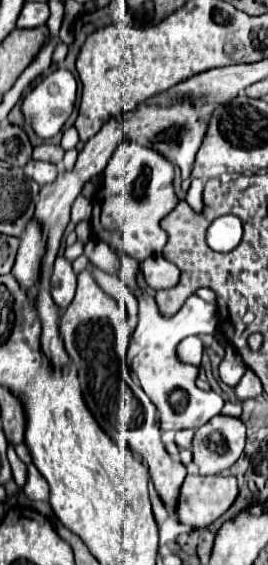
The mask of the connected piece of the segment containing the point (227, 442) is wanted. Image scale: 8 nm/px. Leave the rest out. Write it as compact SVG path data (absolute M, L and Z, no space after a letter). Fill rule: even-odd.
M217 415L209 419L193 437L193 461L199 467L199 475L217 475L229 469L245 449L245 425L237 417Z

